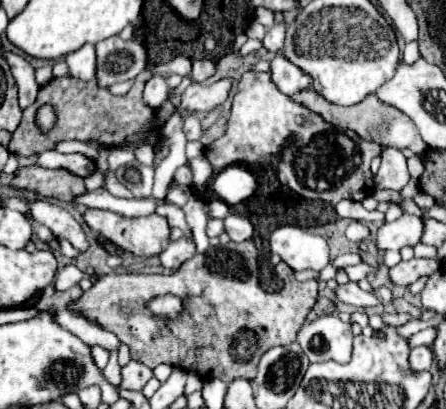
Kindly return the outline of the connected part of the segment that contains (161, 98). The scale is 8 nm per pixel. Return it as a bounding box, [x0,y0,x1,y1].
[143,76,167,110]

